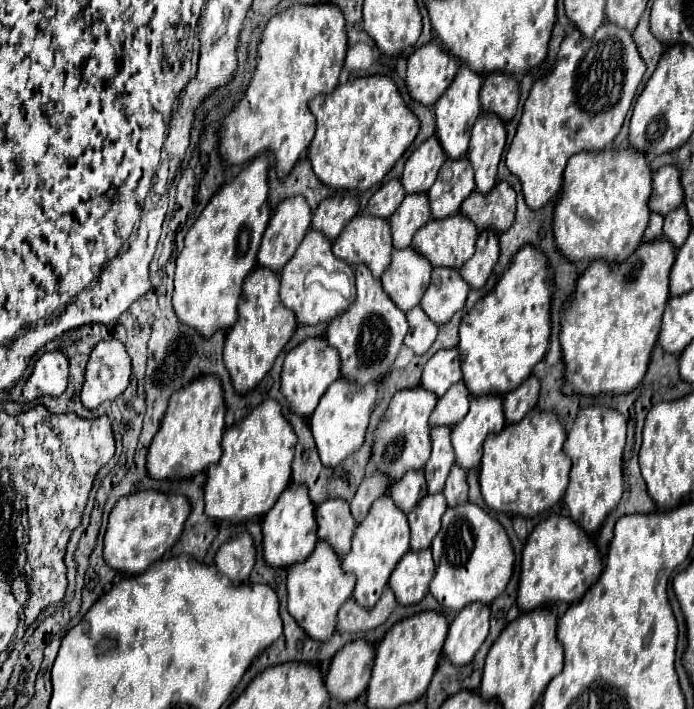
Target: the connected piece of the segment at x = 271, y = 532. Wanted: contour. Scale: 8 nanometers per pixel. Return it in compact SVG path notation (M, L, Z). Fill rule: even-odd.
M290 484L282 494L280 500L274 504L272 512L264 516L262 522L262 548L264 548L264 560L272 568L284 568L292 566L300 560L306 560L312 554L312 548L316 546L316 520L314 520L314 504L308 498L308 490L300 484Z

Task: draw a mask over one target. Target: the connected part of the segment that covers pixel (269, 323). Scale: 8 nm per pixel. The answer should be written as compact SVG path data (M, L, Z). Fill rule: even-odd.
M254 268L244 280L238 304L238 322L228 330L224 346L224 364L238 394L246 394L258 386L258 382L268 374L276 356L282 352L294 330L296 318L288 308L282 306L278 298L278 276L268 268Z

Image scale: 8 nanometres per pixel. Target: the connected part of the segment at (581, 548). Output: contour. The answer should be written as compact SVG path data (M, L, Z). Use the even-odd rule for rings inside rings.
M550 516L542 520L526 540L522 552L522 574L518 584L518 608L530 612L544 604L574 604L600 578L602 560L592 538L568 516Z

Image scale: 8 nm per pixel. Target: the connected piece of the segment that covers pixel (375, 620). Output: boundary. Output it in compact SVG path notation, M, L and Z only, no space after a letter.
M390 588L382 592L382 598L374 606L374 610L366 610L356 604L352 598L342 604L338 612L338 632L368 632L386 622L390 612L396 606L396 598Z

